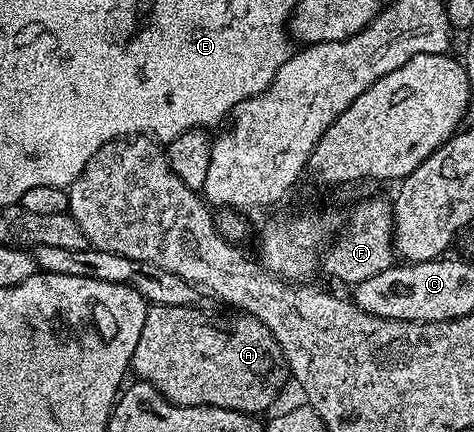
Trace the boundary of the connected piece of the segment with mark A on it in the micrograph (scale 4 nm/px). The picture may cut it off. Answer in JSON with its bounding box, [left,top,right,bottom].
[132,306,291,414]

